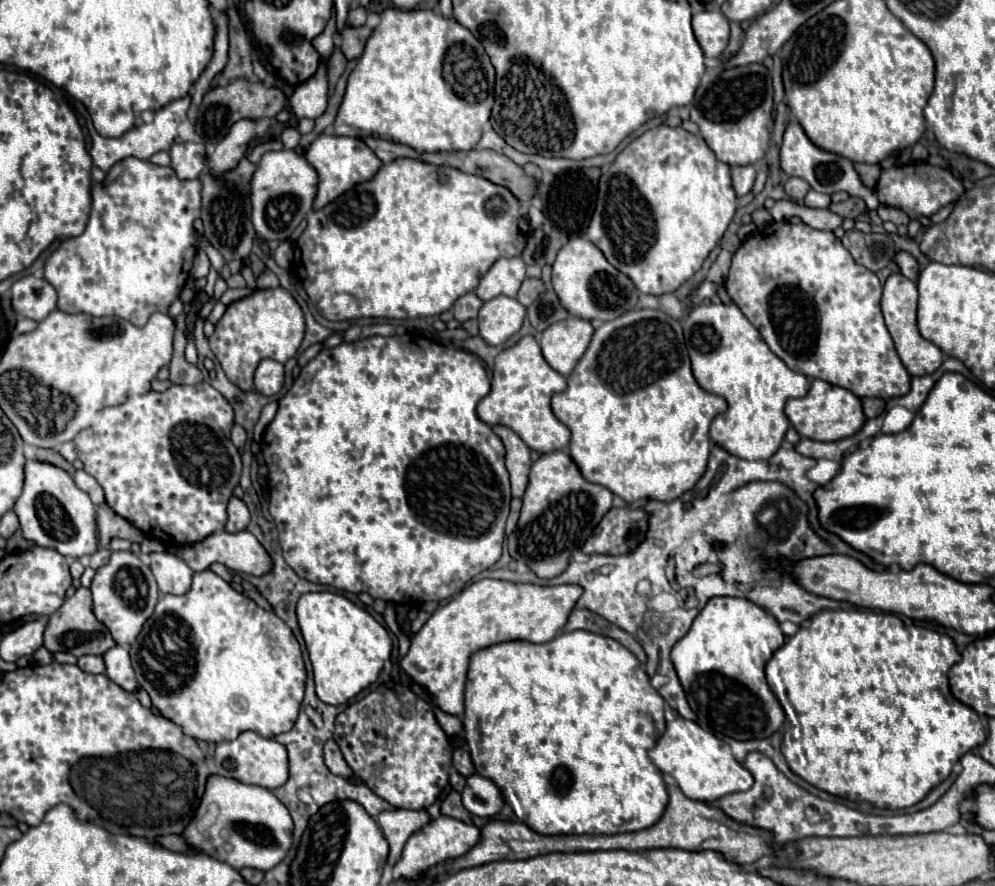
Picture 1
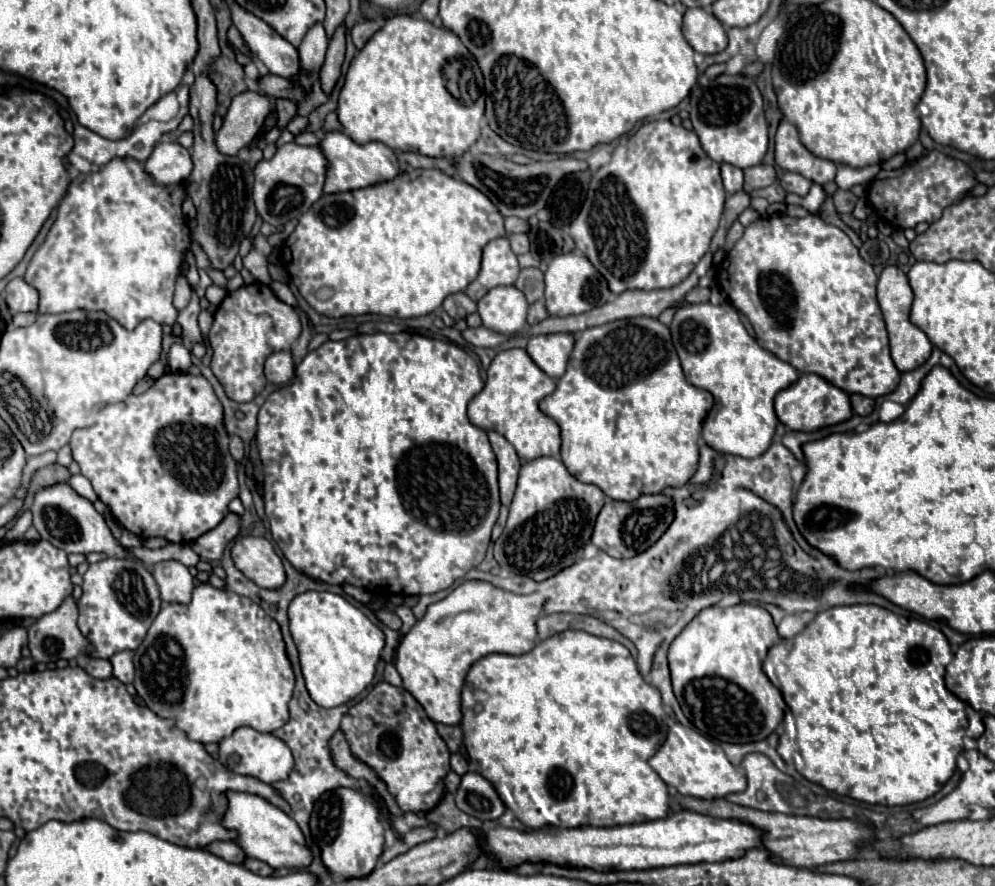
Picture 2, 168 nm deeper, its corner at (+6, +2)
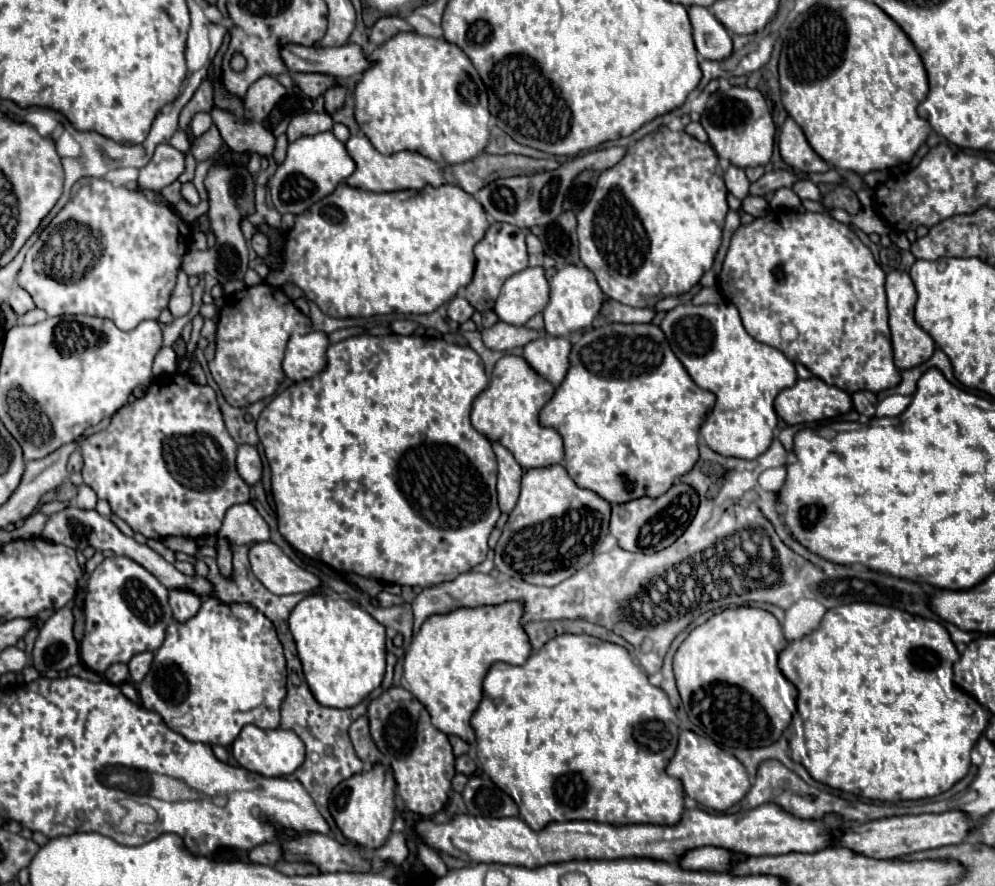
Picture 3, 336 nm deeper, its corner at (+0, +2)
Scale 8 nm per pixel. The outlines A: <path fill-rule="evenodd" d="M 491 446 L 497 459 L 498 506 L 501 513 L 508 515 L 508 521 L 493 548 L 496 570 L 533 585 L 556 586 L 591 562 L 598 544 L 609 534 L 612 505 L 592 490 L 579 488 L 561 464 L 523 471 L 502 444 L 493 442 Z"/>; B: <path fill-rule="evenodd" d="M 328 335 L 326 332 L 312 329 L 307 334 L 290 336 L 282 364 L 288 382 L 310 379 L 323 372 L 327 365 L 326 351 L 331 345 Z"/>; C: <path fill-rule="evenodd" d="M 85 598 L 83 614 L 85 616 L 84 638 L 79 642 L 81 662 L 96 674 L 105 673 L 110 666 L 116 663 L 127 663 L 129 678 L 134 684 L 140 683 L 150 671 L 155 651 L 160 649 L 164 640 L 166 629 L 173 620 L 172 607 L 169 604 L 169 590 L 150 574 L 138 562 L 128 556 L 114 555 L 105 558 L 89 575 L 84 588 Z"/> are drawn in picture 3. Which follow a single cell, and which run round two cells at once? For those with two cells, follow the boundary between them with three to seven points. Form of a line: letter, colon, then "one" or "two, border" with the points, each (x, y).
A: two, border (523, 471), (520, 479), (519, 496), (508, 515)
B: one
C: two, border (154, 652), (141, 651), (136, 653), (127, 663)

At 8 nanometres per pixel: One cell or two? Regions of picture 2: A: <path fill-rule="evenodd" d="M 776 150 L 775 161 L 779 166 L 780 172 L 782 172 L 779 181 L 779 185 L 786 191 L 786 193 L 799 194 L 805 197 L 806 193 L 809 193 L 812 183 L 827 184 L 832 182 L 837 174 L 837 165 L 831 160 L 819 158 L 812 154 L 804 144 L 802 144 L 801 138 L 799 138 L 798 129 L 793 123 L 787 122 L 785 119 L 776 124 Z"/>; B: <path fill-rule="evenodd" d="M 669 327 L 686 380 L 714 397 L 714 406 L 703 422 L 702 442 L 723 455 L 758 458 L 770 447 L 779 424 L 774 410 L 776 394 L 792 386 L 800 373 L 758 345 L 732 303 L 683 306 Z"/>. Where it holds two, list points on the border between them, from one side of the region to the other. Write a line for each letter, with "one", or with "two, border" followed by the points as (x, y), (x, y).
A: two, border (782, 172), (785, 170), (793, 171), (803, 177), (807, 177), (812, 182)
B: one

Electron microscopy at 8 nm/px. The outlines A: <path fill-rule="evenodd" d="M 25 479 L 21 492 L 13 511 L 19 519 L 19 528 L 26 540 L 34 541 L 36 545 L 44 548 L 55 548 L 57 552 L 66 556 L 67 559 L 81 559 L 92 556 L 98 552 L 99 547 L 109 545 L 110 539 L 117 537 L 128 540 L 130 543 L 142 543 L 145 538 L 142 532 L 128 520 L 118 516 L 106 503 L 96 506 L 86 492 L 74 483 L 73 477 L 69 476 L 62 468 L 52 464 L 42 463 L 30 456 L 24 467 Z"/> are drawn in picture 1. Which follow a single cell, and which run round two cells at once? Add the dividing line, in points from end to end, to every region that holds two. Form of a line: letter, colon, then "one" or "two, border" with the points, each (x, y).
A: two, border (97, 507), (96, 526), (98, 528), (99, 546)

